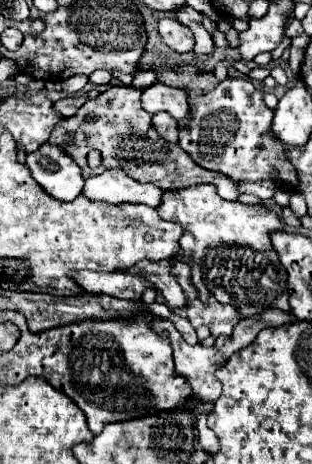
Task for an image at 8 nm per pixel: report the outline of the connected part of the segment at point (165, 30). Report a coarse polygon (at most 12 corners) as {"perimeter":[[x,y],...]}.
{"perimeter":[[176,18],[158,24],[162,40],[176,52],[194,48],[194,34]]}

